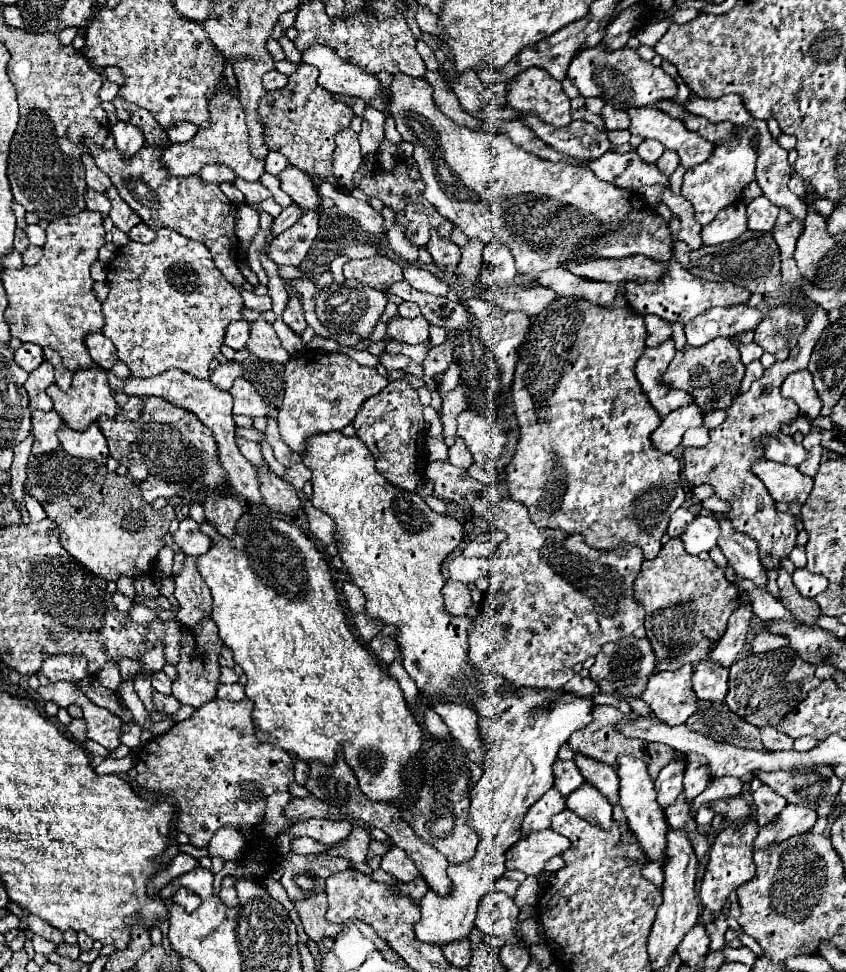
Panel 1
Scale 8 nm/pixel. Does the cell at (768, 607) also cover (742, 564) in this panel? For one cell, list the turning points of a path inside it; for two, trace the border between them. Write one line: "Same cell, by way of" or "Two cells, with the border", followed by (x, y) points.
Two cells, with the border (729, 566), (733, 568), (734, 574), (739, 579), (752, 582), (752, 584), (754, 584), (754, 586), (757, 589), (762, 590), (762, 592), (767, 591)

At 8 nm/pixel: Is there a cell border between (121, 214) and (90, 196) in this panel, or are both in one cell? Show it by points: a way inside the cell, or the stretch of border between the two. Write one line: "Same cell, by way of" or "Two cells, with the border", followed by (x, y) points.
Two cells, with the border (105, 194), (111, 204), (108, 216)

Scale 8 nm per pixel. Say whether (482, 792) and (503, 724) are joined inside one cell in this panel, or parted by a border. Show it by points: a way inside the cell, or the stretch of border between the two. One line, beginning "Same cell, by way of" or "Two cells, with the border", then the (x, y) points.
Same cell, by way of (495, 753)

